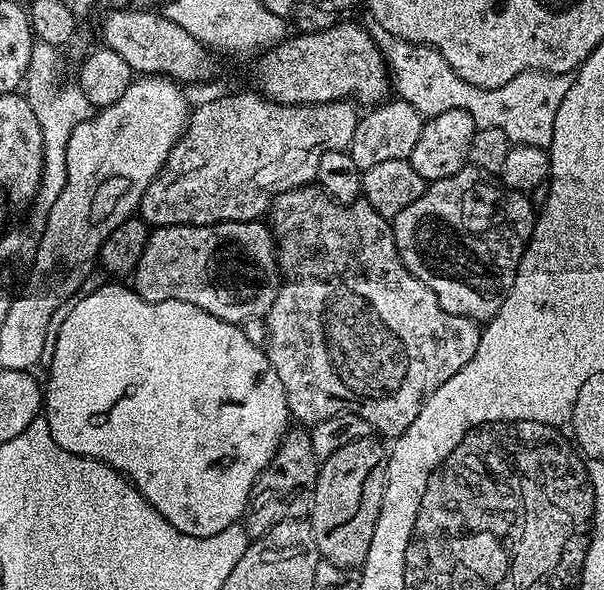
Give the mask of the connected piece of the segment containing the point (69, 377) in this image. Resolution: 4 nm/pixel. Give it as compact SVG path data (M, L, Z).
M107 283L96 291L79 296L65 310L66 318L57 322L56 351L48 358L50 378L44 381L44 416L50 434L64 451L102 461L121 473L153 509L176 527L176 531L193 537L211 537L224 531L224 527L235 524L245 514L252 487L280 447L288 428L286 417L288 421L291 416L286 405L284 383L280 383L280 375L276 375L269 356L254 346L253 339L245 333L242 325L216 319L216 315L208 315L208 311L192 307L192 303L145 301L133 288L126 286L125 289L122 285L125 284Z

